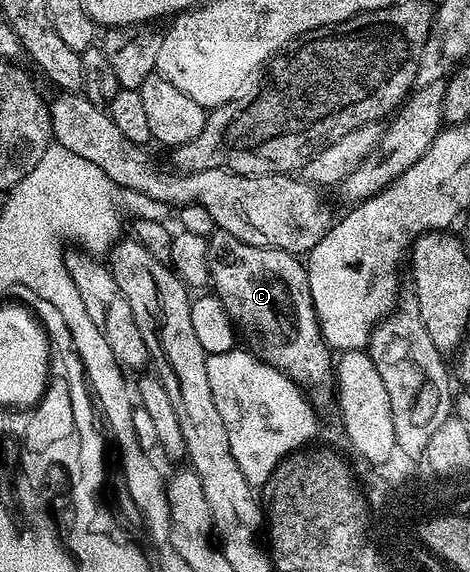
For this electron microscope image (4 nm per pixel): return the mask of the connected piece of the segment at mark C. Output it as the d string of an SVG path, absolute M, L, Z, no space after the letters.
M216 229L207 238L207 262L211 276L210 288L214 296L219 298L223 309L231 316L232 322L239 327L244 325L251 333L259 333L263 340L262 360L296 381L304 390L312 391L311 389L319 389L322 385L332 384L333 353L319 330L319 320L309 295L306 264L296 254L280 249L262 249L237 239L237 235Z

